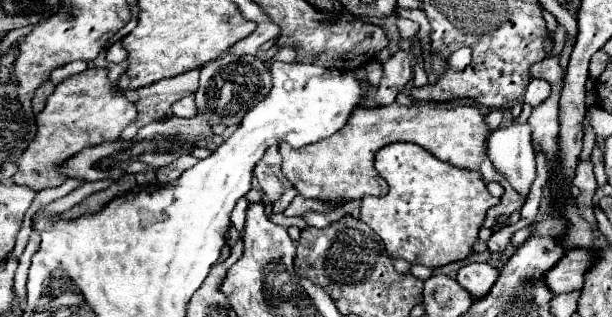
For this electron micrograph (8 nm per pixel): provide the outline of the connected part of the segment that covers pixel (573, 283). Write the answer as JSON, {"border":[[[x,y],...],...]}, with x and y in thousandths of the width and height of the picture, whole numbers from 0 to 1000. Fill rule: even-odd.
{"border":[[[928,789],[892,864],[889,890],[895,915],[912,934],[922,921],[948,915],[954,896],[954,864],[964,845],[964,801],[958,789]]]}

